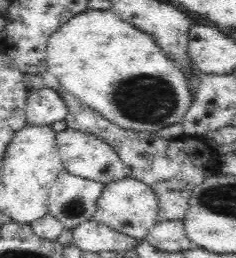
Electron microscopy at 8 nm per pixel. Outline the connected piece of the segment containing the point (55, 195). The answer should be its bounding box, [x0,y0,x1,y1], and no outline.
[48,170,104,229]

